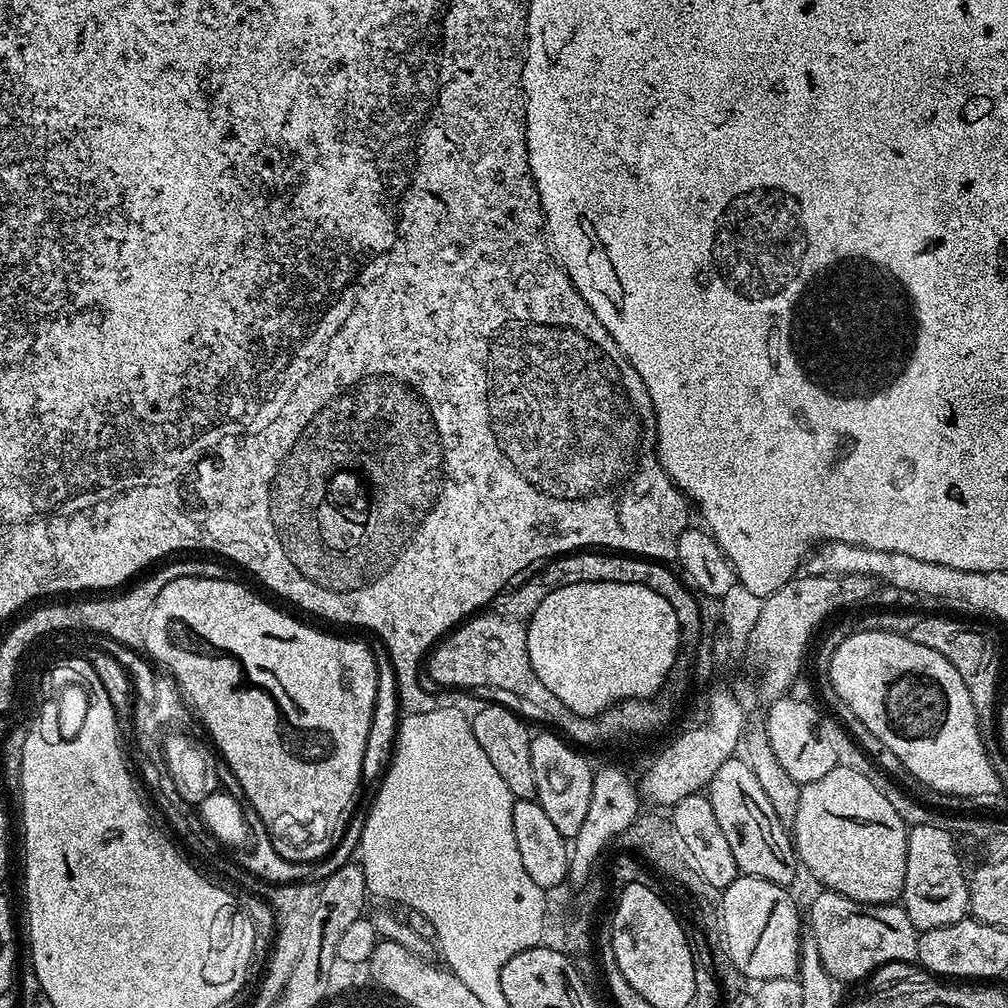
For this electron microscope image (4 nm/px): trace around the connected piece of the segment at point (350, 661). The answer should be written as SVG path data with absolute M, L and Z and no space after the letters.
M187 576L170 582L148 609L148 618L142 629L142 648L156 664L158 662L162 667L168 668L167 675L175 681L191 711L196 711L197 718L204 723L209 738L216 743L215 751L219 759L226 761L230 770L234 770L234 778L242 782L244 800L254 806L254 810L258 810L258 821L268 831L265 833L267 839L272 841L274 850L278 850L282 858L291 860L293 864L320 862L331 848L333 851L339 845L340 837L354 812L352 803L360 792L360 784L362 785L362 758L366 754L366 738L370 734L370 722L376 705L376 660L367 643L319 632L318 629L279 612L274 605L267 604L262 597L255 596L250 589L243 588L240 584L235 584L234 580L203 580L201 576Z

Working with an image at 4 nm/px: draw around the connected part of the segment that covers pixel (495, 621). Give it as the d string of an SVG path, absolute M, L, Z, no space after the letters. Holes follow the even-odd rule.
M496 610L481 611L453 628L432 649L426 660L427 679L429 676L444 688L481 688L525 721L534 720L537 725L551 726L557 733L561 733L563 728L568 728L568 734L580 732L580 716L567 708L556 695L550 694L550 690L542 686L542 678L534 674L528 641L522 638L525 632L525 625L515 615L501 614ZM544 708L548 708L547 718L544 717Z

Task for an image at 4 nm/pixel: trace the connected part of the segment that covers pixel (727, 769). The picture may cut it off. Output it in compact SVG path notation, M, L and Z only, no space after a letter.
M738 758L722 762L718 774L708 784L706 795L710 806L714 806L714 818L726 834L726 843L734 854L734 862L745 876L762 878L766 882L792 886L796 880L798 857L789 829L774 814L770 798L762 790L758 778L754 778L750 766Z

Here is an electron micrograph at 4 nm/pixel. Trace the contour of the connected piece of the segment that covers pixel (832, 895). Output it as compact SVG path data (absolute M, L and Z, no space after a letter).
M820 890L806 916L812 919L810 934L816 939L824 969L838 982L864 980L875 968L895 960L916 960L918 933L899 903L859 904L837 892Z

